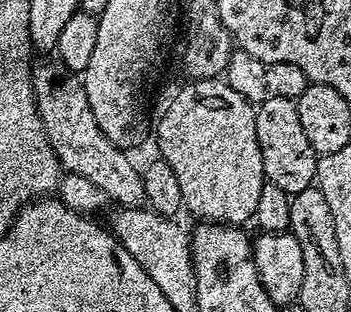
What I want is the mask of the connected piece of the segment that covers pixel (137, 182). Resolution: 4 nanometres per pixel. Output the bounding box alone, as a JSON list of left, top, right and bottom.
[30,61,146,207]

